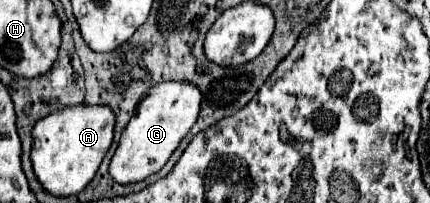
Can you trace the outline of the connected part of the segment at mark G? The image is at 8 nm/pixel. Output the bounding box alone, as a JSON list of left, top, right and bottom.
[109,81,201,183]

